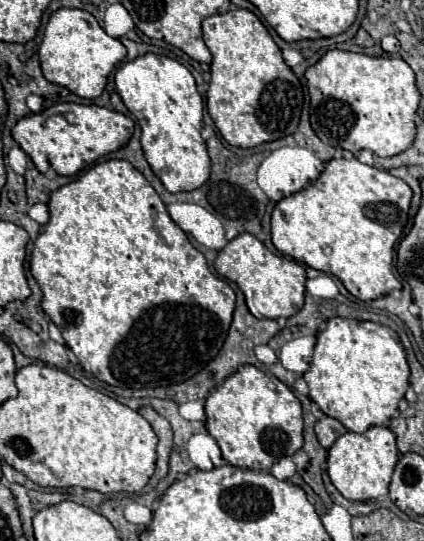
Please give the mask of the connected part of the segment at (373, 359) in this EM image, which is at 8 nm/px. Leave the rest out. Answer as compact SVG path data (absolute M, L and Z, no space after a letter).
M330 318L316 338L314 358L304 380L310 388L310 398L326 416L340 420L350 432L362 434L394 416L398 402L406 394L408 376L406 354L394 330L376 322Z

